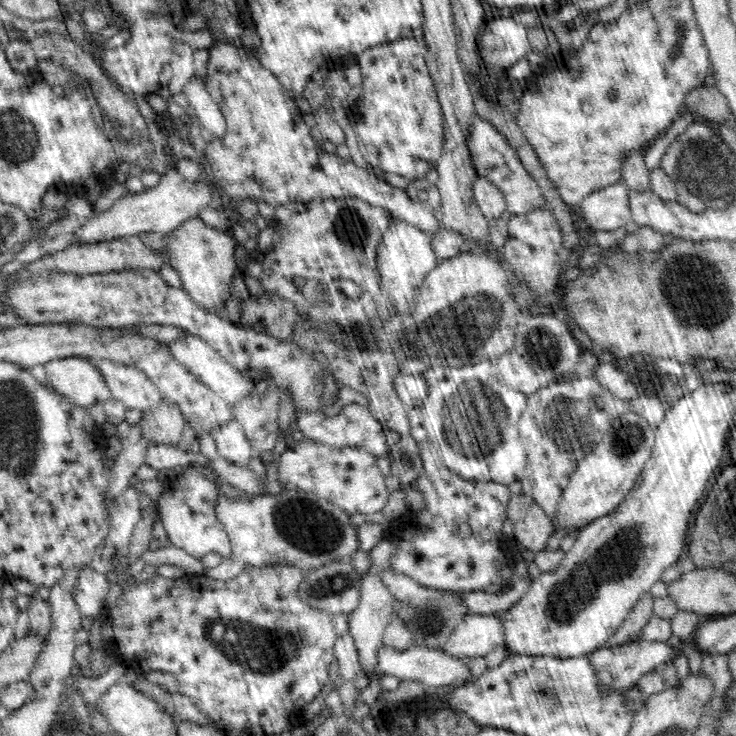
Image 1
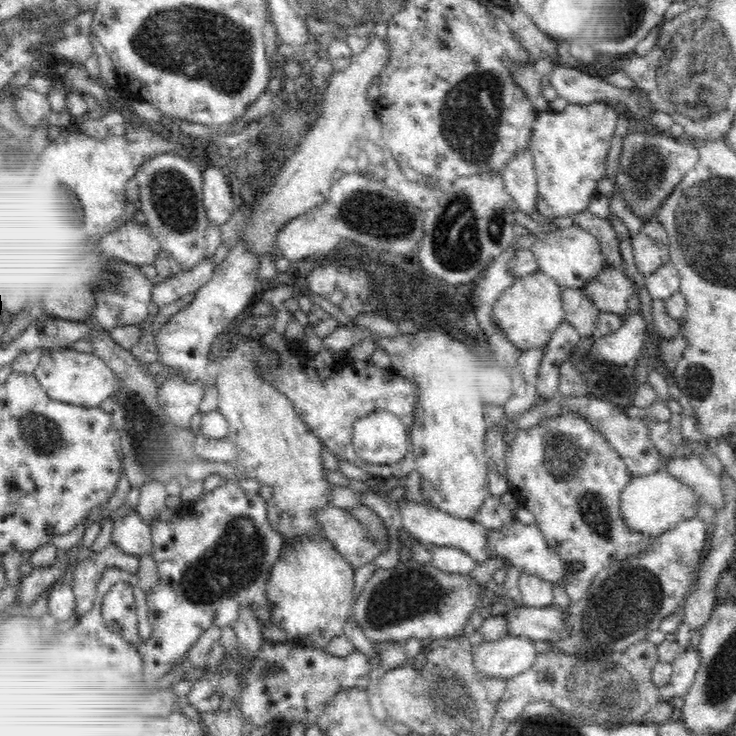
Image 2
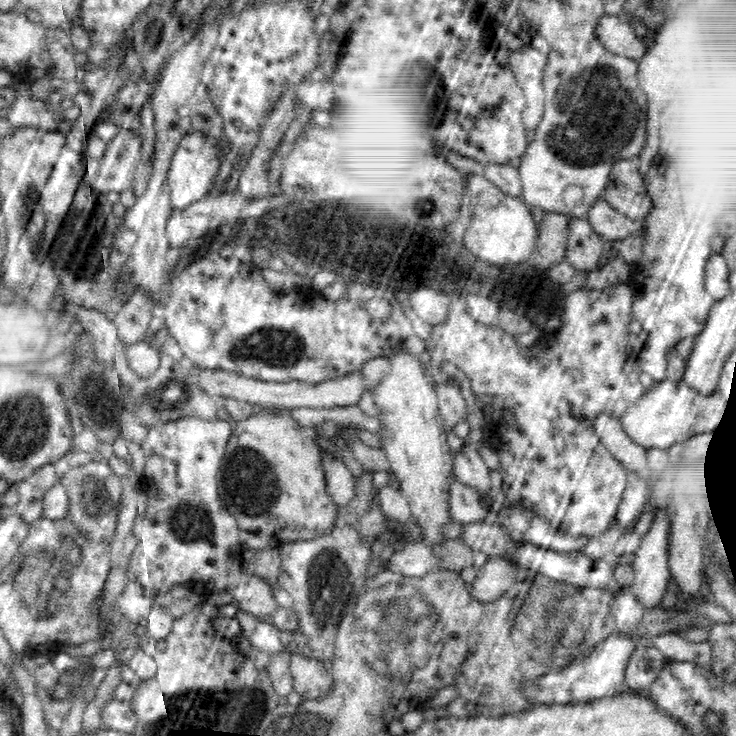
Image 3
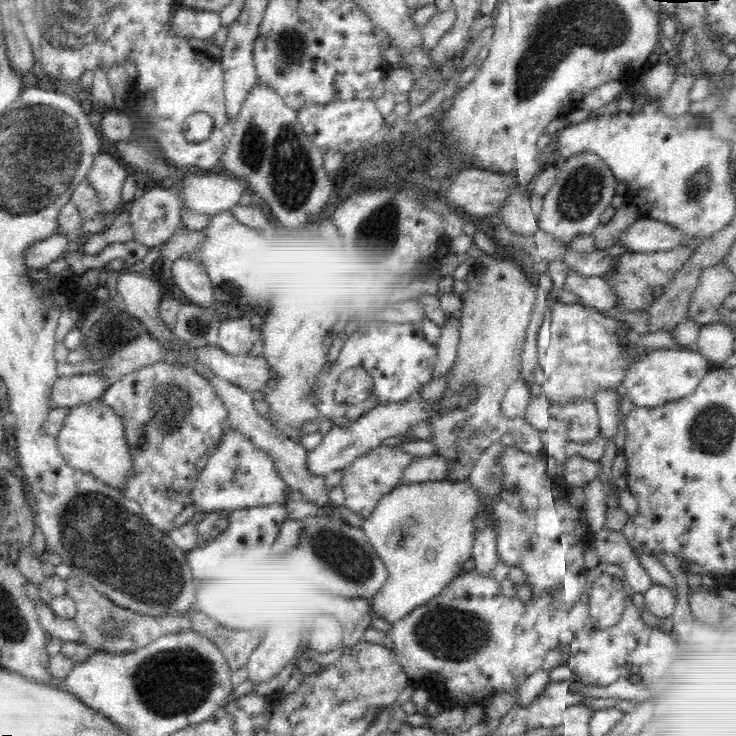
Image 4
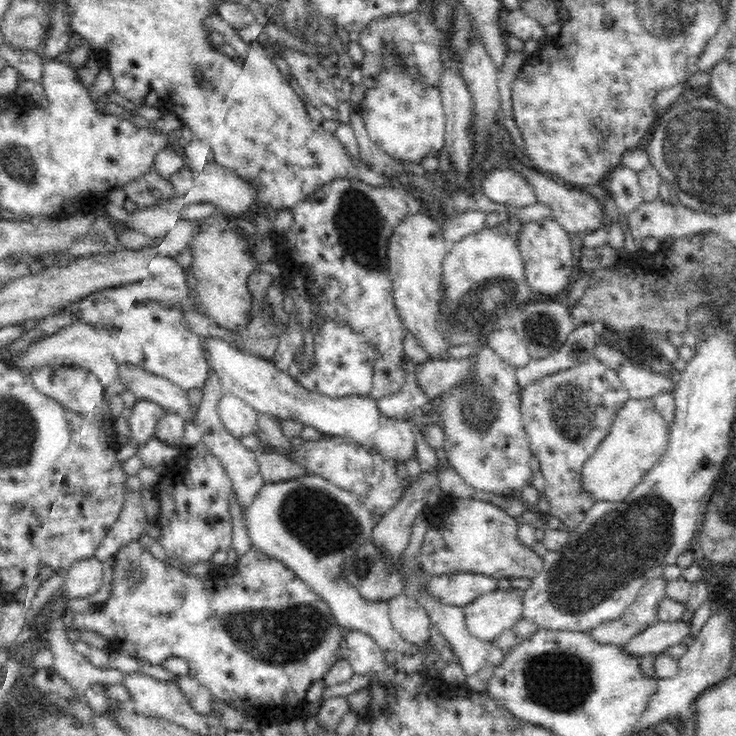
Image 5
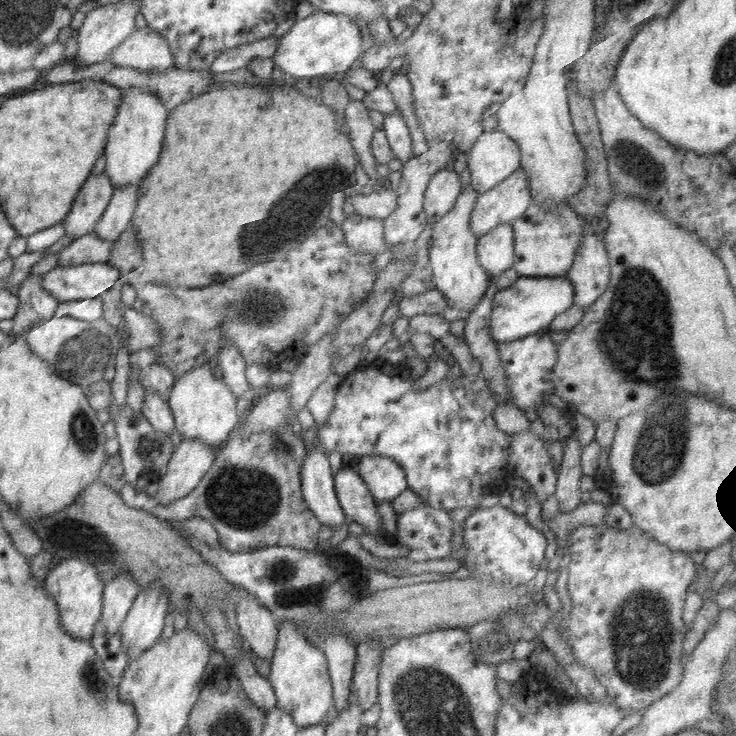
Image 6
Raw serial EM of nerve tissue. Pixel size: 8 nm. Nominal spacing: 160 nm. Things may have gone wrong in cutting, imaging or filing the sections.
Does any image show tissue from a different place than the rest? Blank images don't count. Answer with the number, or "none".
6

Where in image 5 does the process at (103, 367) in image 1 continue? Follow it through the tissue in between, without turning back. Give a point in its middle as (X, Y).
(142, 384)

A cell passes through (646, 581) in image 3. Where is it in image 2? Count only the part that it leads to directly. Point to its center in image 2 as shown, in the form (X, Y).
(685, 669)

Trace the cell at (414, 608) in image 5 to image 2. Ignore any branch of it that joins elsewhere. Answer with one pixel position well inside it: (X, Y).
(406, 693)

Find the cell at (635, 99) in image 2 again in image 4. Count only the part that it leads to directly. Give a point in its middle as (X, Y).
(198, 25)

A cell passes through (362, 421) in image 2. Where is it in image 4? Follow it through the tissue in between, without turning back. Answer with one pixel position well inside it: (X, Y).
(354, 386)

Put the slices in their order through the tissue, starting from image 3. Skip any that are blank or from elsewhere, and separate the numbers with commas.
3, 2, 4, 5, 1

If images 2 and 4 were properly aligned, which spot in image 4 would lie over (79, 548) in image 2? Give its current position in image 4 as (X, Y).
(651, 545)

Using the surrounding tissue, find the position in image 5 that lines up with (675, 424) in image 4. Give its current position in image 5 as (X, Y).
(56, 424)

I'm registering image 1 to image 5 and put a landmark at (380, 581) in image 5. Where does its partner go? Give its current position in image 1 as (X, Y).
(375, 594)

